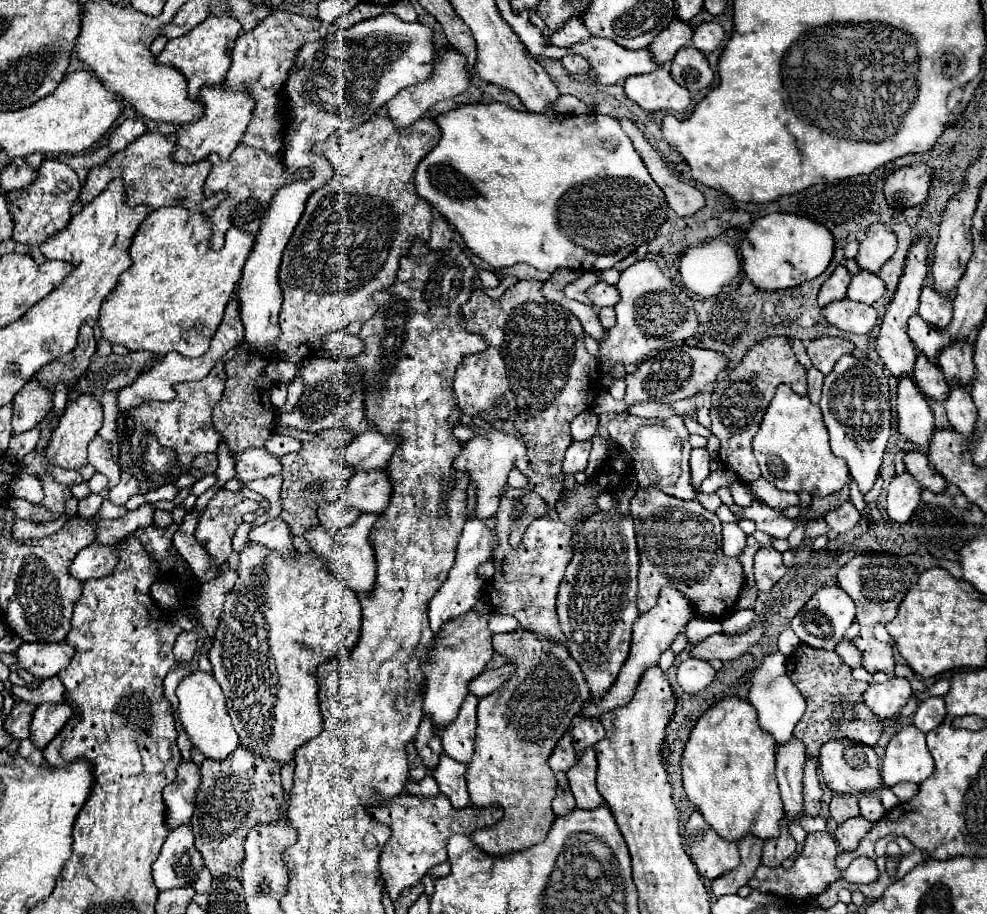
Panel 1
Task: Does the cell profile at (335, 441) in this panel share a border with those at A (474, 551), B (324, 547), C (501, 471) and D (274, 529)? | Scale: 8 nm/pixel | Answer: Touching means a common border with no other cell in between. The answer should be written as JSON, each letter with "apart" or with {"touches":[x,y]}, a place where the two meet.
{"A":"apart","B":{"touches":[309,527]},"C":"apart","D":{"touches":[286,523]}}

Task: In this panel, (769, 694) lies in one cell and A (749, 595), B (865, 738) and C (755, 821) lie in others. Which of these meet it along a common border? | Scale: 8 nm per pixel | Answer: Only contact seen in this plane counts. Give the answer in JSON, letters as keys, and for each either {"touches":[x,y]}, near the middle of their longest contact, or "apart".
{"A":"apart","B":{"touches":[798,691]},"C":{"touches":[759,725]}}

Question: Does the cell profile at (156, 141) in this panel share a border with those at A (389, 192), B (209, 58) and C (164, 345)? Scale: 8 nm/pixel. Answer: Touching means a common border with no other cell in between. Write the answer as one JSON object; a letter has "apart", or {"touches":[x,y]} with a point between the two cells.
{"A":"apart","B":"apart","C":{"touches":[182,207]}}

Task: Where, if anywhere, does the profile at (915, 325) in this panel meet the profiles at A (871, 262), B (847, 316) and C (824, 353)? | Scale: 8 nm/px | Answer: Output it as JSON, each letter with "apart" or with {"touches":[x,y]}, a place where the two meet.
{"A":"apart","B":"apart","C":"apart"}

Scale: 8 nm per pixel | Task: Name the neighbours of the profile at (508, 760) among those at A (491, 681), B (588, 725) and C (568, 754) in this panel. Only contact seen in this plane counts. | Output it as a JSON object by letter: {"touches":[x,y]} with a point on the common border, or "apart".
{"A":{"touches":[501,683]},"B":{"touches":[572,719]},"C":{"touches":[552,752]}}

